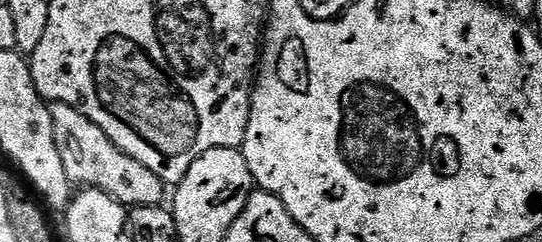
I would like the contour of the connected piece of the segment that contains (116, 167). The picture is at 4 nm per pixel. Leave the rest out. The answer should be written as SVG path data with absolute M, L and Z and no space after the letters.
M67 103L54 104L49 114L53 120L55 147L59 151L59 159L63 159L63 171L67 171L70 186L98 189L126 207L160 205L166 200L167 186L159 179L159 175L143 167L139 159L131 159L131 155L115 147L103 130L87 119L87 115L75 111L75 107Z

